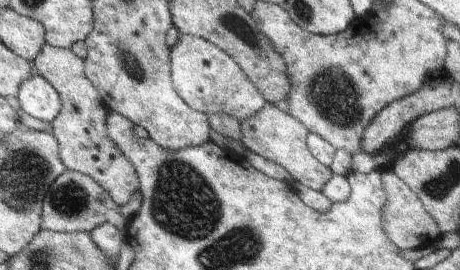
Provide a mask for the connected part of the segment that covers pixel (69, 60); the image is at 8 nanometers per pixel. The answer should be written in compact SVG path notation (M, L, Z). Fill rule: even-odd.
M45 44L32 61L35 73L44 77L60 95L61 111L50 122L53 135L59 144L59 157L68 170L84 173L95 180L118 205L131 201L140 189L138 173L131 162L117 149L107 133L106 119L109 113L100 93L85 77L85 60L73 50Z

